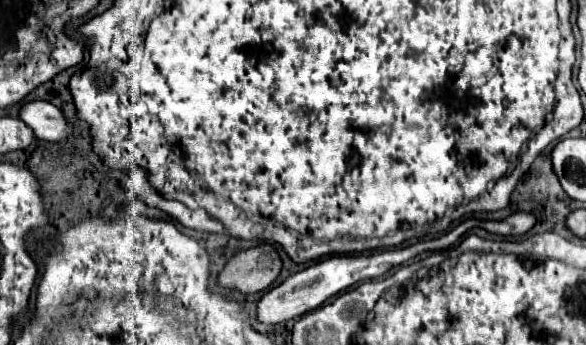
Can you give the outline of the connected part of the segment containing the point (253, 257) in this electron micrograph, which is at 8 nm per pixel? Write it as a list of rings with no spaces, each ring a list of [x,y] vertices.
[[[256,246],[230,258],[218,276],[218,284],[242,294],[266,290],[280,274],[280,258],[272,246]]]

